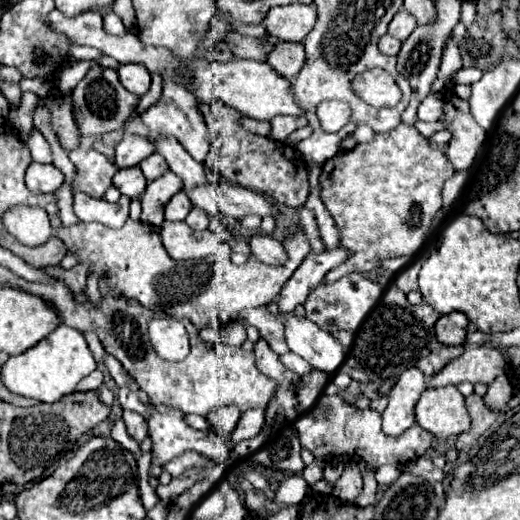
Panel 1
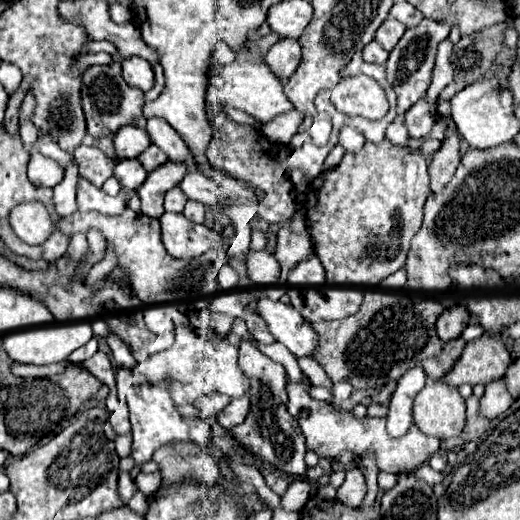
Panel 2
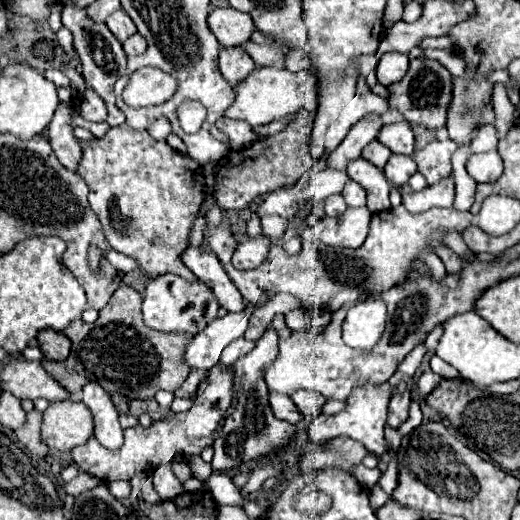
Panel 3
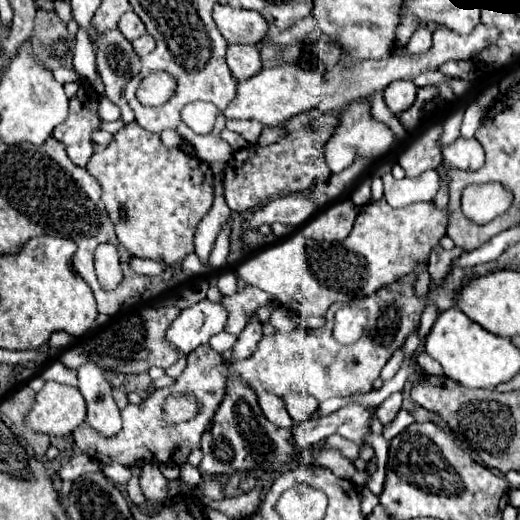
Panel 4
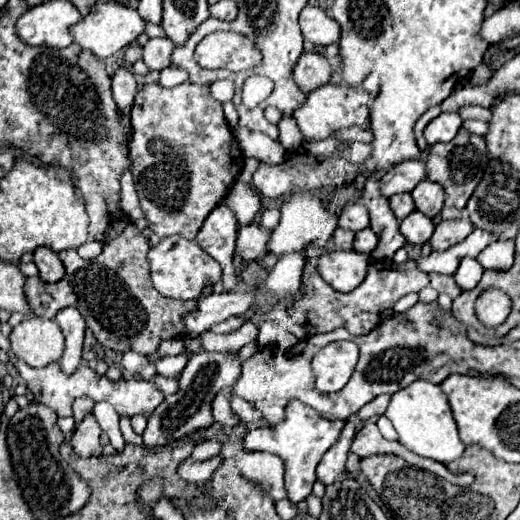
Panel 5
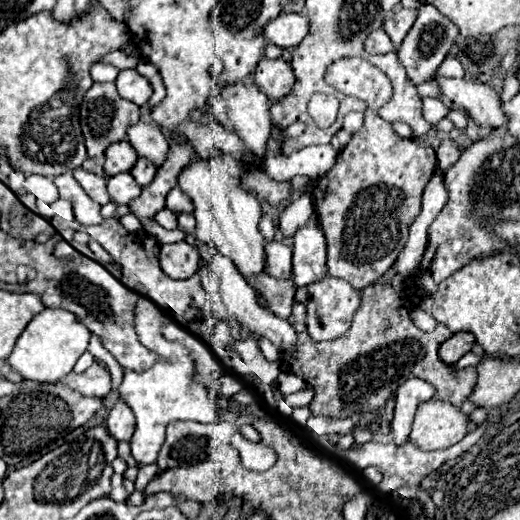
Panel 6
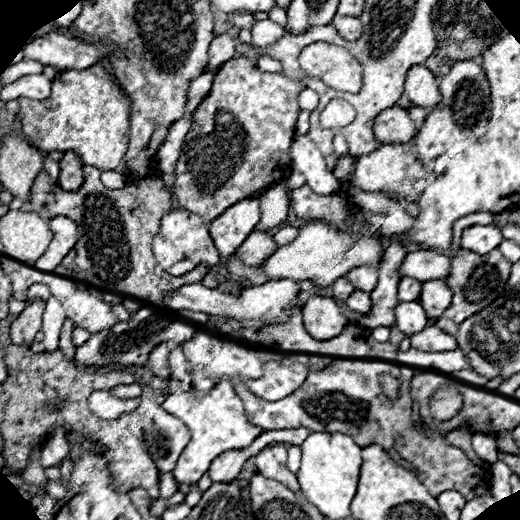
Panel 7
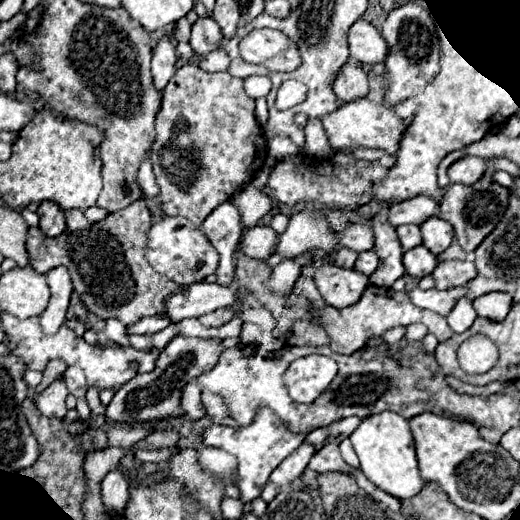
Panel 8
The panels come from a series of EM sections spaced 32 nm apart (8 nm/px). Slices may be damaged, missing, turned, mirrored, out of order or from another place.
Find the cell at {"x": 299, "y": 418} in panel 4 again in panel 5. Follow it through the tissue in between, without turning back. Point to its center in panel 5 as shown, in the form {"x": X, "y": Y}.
{"x": 246, "y": 411}

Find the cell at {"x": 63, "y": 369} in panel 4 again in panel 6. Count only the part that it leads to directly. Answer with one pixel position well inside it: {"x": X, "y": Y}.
{"x": 497, "y": 380}

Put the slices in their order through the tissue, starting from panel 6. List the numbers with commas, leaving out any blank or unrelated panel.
6, 7, 5, 8, 2, 3, 1, 4

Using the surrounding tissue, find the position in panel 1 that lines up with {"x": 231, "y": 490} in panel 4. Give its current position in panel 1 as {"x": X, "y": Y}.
{"x": 272, "y": 490}

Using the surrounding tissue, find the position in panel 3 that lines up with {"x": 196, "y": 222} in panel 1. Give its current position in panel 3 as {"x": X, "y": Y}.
{"x": 335, "y": 209}

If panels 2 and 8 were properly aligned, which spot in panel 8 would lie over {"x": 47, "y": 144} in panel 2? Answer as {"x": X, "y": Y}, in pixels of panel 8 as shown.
{"x": 504, "y": 281}

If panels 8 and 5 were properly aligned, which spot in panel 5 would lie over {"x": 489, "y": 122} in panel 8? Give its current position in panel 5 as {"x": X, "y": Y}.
{"x": 455, "y": 76}

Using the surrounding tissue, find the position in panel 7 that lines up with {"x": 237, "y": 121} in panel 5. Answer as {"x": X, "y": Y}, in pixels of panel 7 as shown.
{"x": 304, "y": 132}

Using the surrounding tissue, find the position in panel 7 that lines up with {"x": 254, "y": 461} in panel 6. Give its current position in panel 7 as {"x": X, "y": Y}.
{"x": 104, "y": 409}

